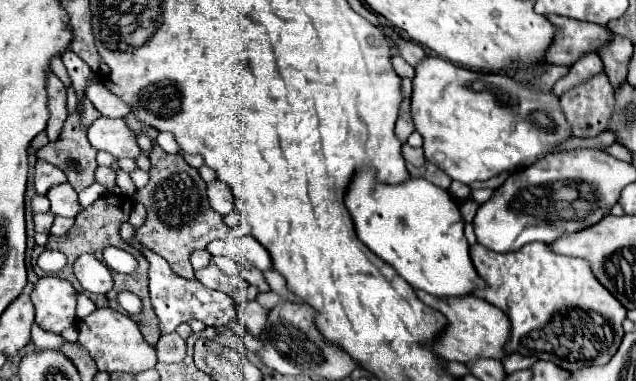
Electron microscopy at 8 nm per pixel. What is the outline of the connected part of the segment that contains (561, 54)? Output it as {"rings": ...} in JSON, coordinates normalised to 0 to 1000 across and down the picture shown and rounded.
{"rings":[[[858,42],[874,68],[874,94],[865,126],[855,136],[852,157],[868,168],[899,173],[915,136],[940,131],[959,94],[953,68],[921,63],[915,52],[896,52],[887,42]]]}

